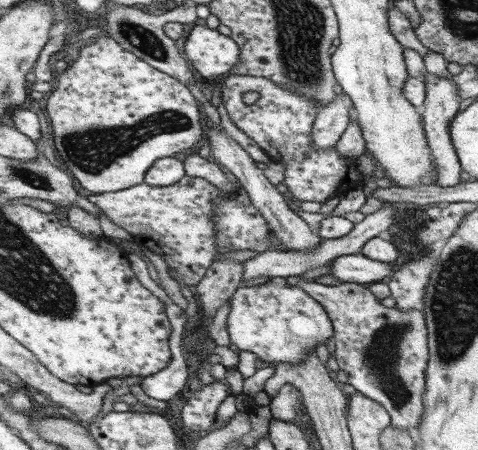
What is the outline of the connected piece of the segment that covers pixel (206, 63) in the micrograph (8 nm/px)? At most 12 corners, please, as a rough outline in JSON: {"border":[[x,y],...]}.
{"border":[[195,25],[184,53],[205,78],[241,64],[240,44]]}

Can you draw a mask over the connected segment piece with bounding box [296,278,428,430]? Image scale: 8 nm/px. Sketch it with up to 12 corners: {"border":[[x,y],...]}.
{"border":[[367,285],[301,286],[335,326],[348,382],[390,425],[421,423],[423,312]]}

